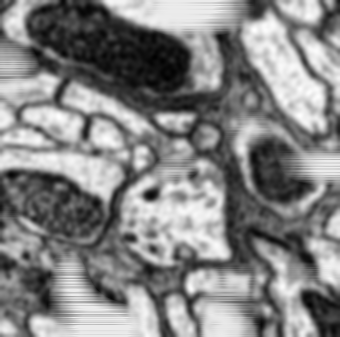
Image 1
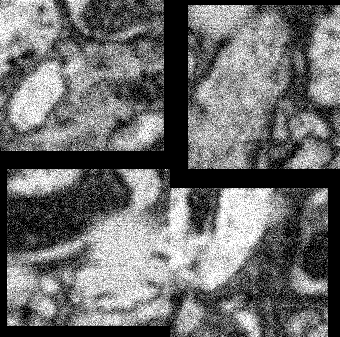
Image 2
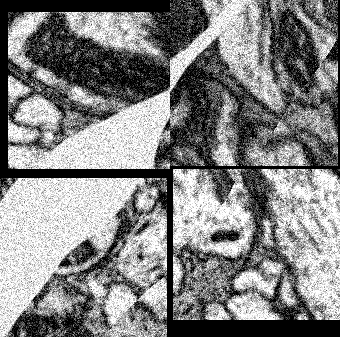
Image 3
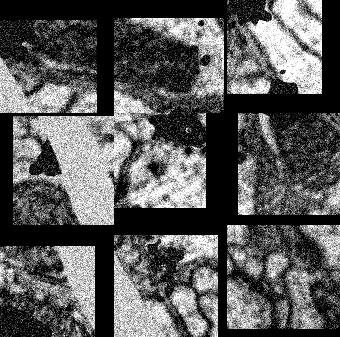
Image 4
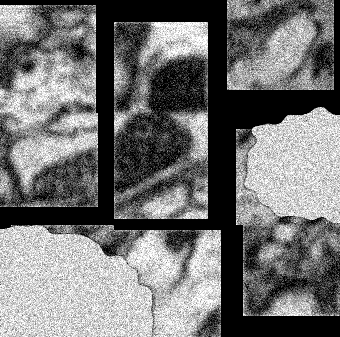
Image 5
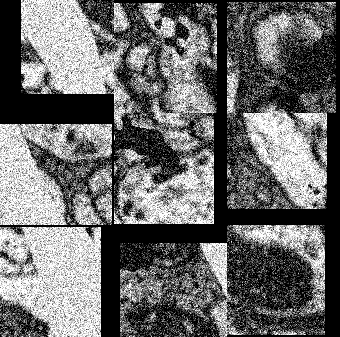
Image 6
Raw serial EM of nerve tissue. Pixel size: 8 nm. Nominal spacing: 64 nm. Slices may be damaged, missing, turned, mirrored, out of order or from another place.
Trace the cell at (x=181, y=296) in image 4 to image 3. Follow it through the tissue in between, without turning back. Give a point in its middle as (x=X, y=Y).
(x=215, y=314)

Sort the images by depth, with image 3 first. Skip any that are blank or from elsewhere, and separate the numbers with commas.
3, 2, 5, 6, 1, 4

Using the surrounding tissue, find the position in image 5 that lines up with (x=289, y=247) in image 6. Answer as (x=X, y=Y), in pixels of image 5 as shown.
(x=174, y=55)

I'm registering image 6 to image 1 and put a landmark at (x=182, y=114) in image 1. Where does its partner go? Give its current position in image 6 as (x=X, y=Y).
(x=300, y=329)

